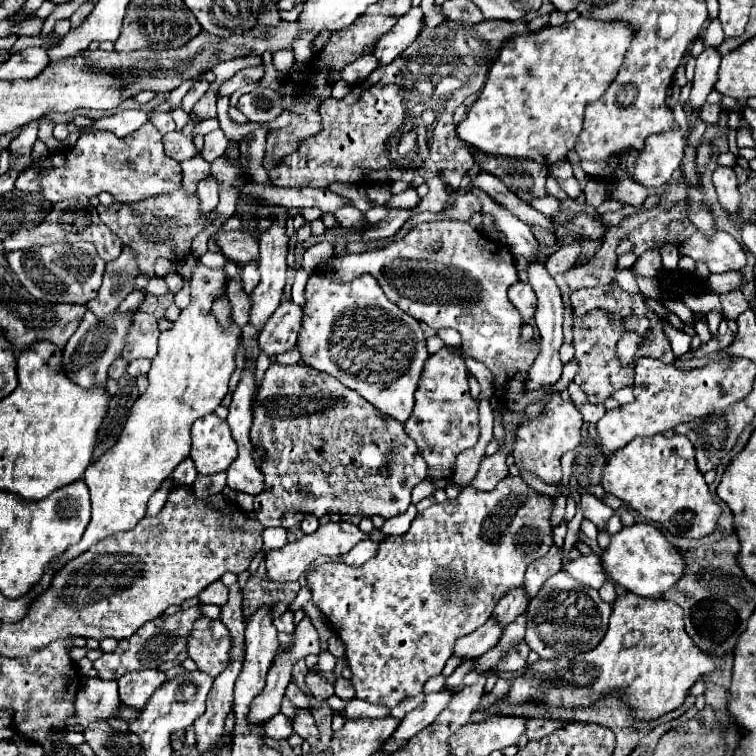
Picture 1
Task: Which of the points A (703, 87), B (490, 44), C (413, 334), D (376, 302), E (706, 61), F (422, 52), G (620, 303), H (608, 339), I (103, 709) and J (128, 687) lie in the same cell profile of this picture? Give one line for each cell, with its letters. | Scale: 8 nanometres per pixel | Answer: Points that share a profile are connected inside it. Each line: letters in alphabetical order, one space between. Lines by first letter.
A E
B F
C D
G H
I
J

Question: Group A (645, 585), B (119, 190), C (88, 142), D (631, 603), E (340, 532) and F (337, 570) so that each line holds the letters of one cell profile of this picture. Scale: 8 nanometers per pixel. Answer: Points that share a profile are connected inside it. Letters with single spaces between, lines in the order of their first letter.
A
B C
D
E
F

